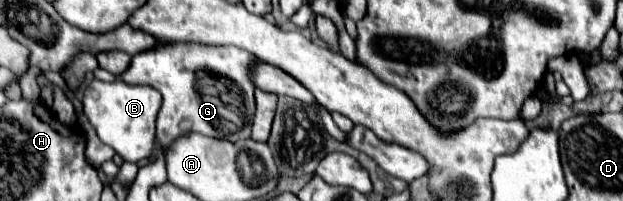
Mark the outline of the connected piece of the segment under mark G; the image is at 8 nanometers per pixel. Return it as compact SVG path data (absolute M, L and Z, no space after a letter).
M195 43L161 45L137 53L129 69L121 73L121 81L129 85L149 85L163 95L163 107L157 117L157 141L163 149L187 133L239 141L251 137L255 115L255 87L249 79L253 59L253 55L237 47L203 47Z

